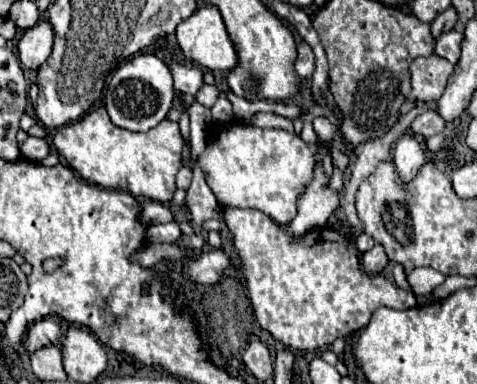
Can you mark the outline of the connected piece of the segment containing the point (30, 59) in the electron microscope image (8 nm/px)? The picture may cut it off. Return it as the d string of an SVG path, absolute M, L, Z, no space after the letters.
M41 20L33 28L29 28L17 44L21 66L37 70L39 64L43 64L47 56L51 56L51 46L53 46L53 28L49 22Z

